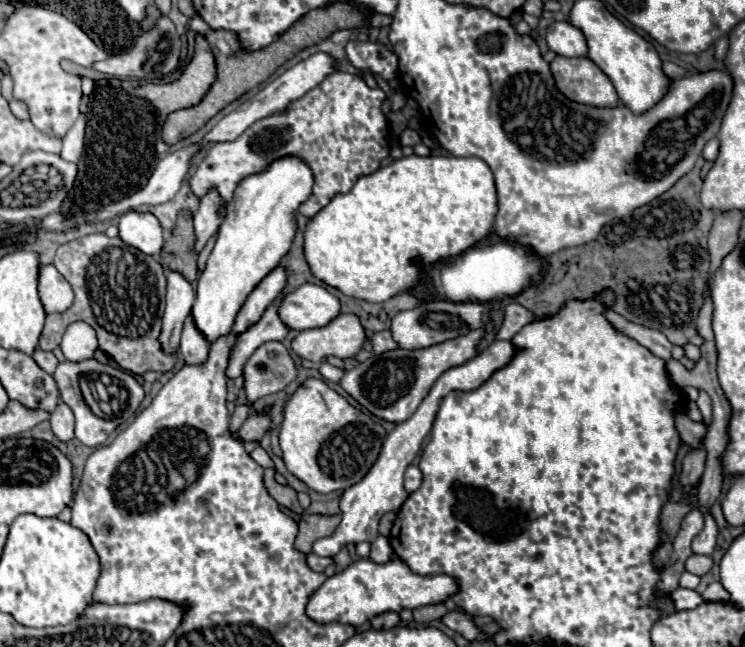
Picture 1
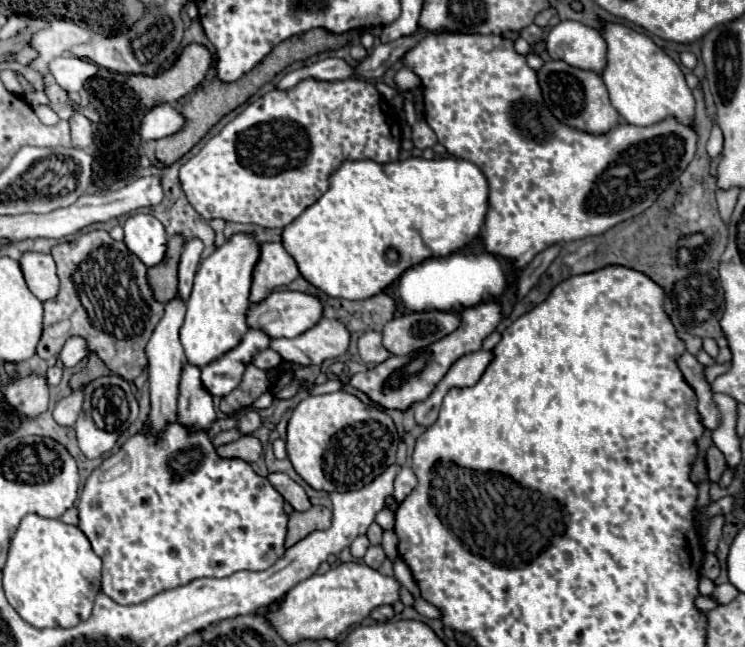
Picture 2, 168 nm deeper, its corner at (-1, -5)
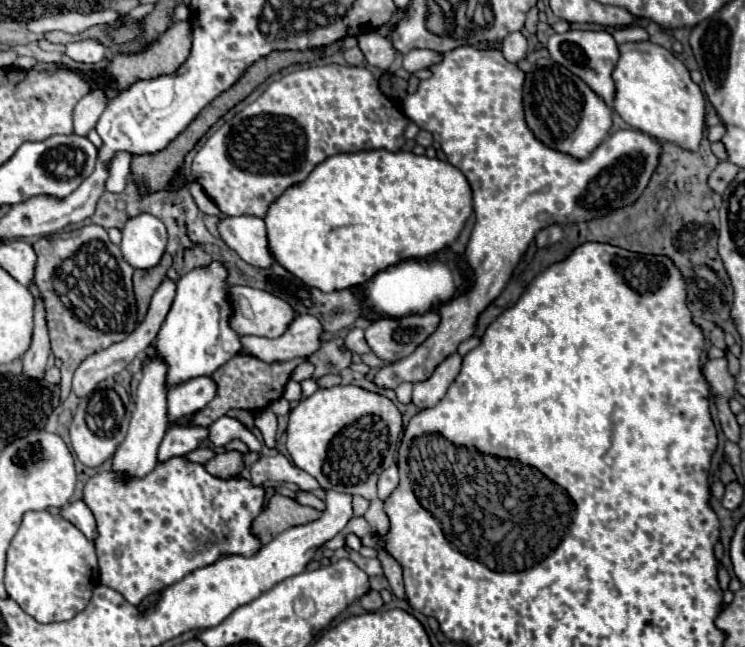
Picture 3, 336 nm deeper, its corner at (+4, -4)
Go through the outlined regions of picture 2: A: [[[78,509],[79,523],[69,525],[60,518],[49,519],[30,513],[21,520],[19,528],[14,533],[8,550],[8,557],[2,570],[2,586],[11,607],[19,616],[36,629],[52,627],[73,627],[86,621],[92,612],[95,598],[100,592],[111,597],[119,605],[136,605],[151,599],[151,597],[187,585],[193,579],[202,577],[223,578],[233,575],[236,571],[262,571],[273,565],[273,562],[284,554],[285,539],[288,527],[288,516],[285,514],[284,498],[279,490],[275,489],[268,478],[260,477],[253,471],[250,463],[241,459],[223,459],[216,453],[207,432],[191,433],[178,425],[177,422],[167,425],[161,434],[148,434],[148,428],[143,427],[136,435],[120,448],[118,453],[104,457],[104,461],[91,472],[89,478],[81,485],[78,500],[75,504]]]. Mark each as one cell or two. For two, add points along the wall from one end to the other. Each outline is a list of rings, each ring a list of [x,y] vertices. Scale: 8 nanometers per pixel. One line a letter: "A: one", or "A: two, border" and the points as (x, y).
A: two, border (78, 526), (88, 540), (92, 550), (101, 560), (101, 591)

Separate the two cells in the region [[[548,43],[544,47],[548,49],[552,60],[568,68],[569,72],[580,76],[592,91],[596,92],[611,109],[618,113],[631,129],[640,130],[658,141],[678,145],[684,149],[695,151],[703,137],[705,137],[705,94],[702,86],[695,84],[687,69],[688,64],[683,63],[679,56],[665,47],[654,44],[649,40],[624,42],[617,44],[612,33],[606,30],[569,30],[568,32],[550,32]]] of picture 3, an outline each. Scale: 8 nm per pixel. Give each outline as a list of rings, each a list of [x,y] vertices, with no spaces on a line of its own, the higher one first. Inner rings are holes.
[[[569,30],[568,32],[550,32],[548,43],[544,42],[544,47],[548,49],[552,60],[568,68],[569,72],[580,76],[585,84],[588,84],[592,91],[596,92],[606,104],[612,105],[615,87],[612,81],[612,71],[619,59],[618,44],[615,42],[612,33],[606,30]]]
[[[649,40],[618,44],[619,59],[614,71],[615,94],[611,109],[631,129],[640,130],[658,141],[695,151],[705,137],[705,94],[695,84],[679,56]]]

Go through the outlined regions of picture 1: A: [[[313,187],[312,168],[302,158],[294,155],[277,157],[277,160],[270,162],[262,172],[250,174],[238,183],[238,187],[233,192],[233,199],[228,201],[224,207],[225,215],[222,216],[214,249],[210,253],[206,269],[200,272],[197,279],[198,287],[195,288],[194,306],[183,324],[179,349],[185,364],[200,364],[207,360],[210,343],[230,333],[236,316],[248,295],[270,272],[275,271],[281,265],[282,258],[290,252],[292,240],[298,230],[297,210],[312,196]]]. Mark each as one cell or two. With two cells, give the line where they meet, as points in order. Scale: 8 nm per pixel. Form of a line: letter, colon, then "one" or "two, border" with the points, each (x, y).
A: two, border (191, 312), (195, 325), (209, 343)

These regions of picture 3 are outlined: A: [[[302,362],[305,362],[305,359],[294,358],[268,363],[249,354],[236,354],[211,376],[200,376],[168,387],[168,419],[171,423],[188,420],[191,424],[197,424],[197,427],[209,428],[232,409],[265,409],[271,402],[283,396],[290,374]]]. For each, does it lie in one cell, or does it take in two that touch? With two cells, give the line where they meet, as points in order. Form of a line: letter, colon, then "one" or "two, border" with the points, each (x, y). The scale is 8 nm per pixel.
A: two, border (210, 377), (216, 384), (215, 394), (203, 407), (187, 419)

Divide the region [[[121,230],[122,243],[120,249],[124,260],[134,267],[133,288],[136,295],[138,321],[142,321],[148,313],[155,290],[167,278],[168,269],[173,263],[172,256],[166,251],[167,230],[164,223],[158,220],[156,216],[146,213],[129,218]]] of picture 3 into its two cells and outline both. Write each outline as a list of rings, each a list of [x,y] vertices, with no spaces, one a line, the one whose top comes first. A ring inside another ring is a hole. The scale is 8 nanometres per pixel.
[[[141,213],[129,218],[121,230],[120,249],[128,264],[134,269],[149,269],[160,263],[167,247],[167,230],[162,221]]]
[[[165,251],[159,264],[149,269],[134,269],[133,288],[136,295],[138,321],[142,321],[148,313],[149,305],[155,290],[167,278],[168,269],[171,268],[173,258]]]

